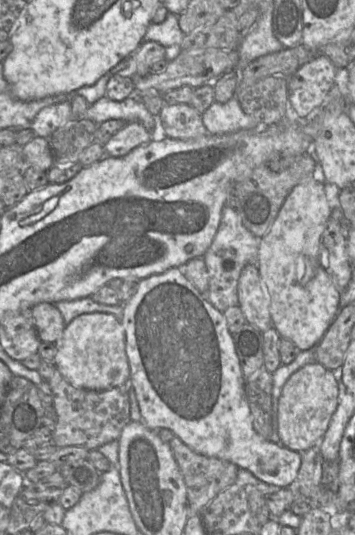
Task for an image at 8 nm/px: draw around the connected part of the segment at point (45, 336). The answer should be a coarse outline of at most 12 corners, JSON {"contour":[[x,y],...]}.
{"contour":[[55,304],[34,305],[41,342],[57,343],[66,325]]}

